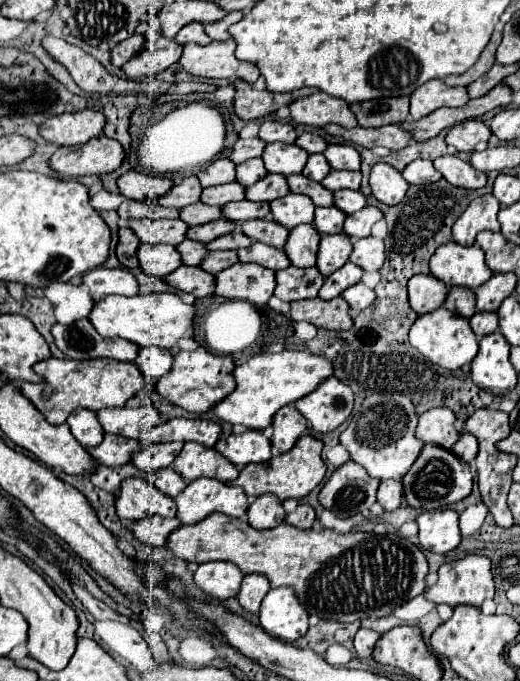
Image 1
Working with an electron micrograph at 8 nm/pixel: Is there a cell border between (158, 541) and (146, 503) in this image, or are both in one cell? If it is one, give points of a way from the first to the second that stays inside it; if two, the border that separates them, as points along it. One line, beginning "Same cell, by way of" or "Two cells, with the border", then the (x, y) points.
Two cells, with the border (126, 524), (129, 522), (136, 522), (138, 519), (151, 518), (152, 515), (157, 514), (167, 518), (174, 518), (176, 516)

